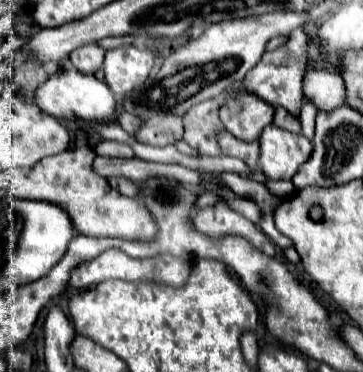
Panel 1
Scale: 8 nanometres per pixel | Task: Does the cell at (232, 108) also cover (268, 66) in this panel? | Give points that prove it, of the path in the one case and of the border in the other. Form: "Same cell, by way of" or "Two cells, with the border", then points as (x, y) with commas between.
Two cells, with the border (234, 90), (241, 90), (243, 88), (245, 91), (256, 94), (259, 99), (265, 100), (269, 102), (269, 105), (275, 107)

